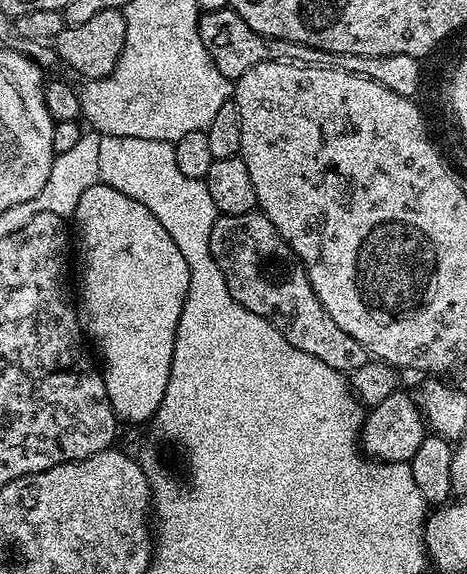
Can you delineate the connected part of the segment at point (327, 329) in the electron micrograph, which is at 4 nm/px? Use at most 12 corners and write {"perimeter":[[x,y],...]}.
{"perimeter":[[264,213],[218,216],[227,291],[346,375],[371,360]]}

